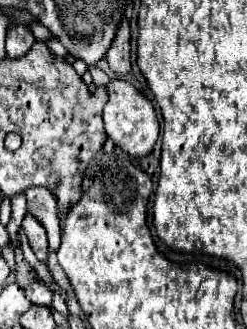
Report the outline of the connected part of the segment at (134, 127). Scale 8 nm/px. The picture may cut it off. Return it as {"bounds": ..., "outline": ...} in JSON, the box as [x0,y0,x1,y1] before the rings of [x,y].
{"bounds":[104,79,160,157],"outline":[[[120,79],[110,81],[108,91],[110,91],[110,99],[104,107],[104,129],[106,129],[108,139],[112,139],[114,145],[126,151],[128,155],[146,157],[154,149],[158,131],[160,131],[154,105],[142,93],[138,93],[130,83],[120,81]]]}

